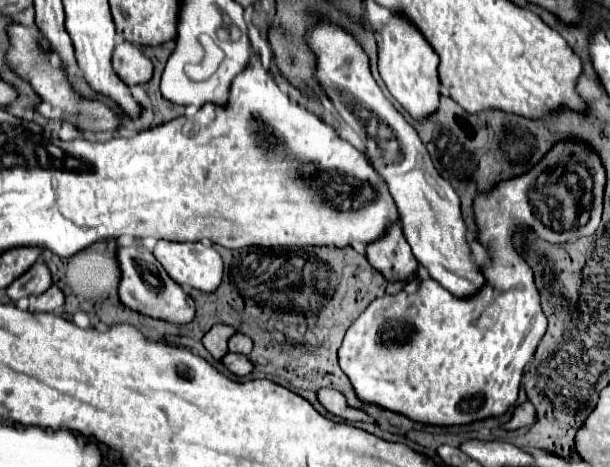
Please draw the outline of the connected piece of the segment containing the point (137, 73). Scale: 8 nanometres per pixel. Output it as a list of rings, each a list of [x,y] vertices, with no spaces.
[[[119,41],[113,51],[113,69],[129,85],[147,83],[153,75],[153,63],[141,53],[139,47],[127,41]]]

